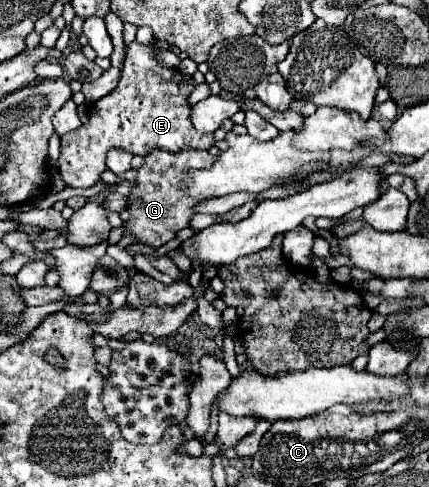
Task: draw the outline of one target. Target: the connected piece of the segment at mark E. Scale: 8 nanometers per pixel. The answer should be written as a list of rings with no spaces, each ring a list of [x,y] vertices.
[[[132,42],[128,46],[126,52],[126,62],[122,68],[122,78],[116,86],[116,90],[112,90],[110,94],[106,94],[104,98],[100,98],[98,102],[94,102],[88,110],[88,118],[90,122],[74,132],[68,132],[66,136],[62,136],[62,150],[60,150],[60,158],[58,158],[58,172],[62,176],[62,180],[72,186],[72,188],[90,188],[92,184],[96,184],[100,180],[100,174],[104,172],[104,160],[106,160],[106,152],[110,148],[124,148],[130,154],[138,154],[138,156],[146,156],[152,150],[160,148],[166,152],[180,152],[180,150],[188,150],[188,148],[198,148],[198,150],[210,150],[214,146],[214,136],[212,134],[202,134],[196,132],[196,128],[190,122],[190,104],[188,104],[188,96],[194,90],[192,84],[192,76],[182,74],[176,68],[164,68],[156,62],[156,58],[152,56],[152,50],[156,50],[154,44],[138,44]]]

